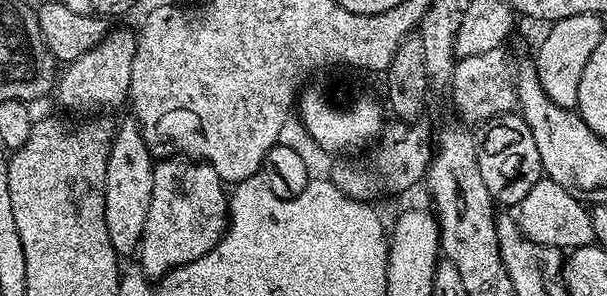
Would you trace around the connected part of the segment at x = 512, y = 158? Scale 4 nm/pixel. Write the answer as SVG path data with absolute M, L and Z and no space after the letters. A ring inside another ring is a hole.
M511 112L509 114L499 114L485 123L486 131L480 134L478 144L478 163L480 164L480 176L484 176L484 184L488 188L491 199L495 203L517 207L519 202L532 192L534 185L544 177L540 152L536 148L536 140L532 137L532 128L522 118L521 113Z

